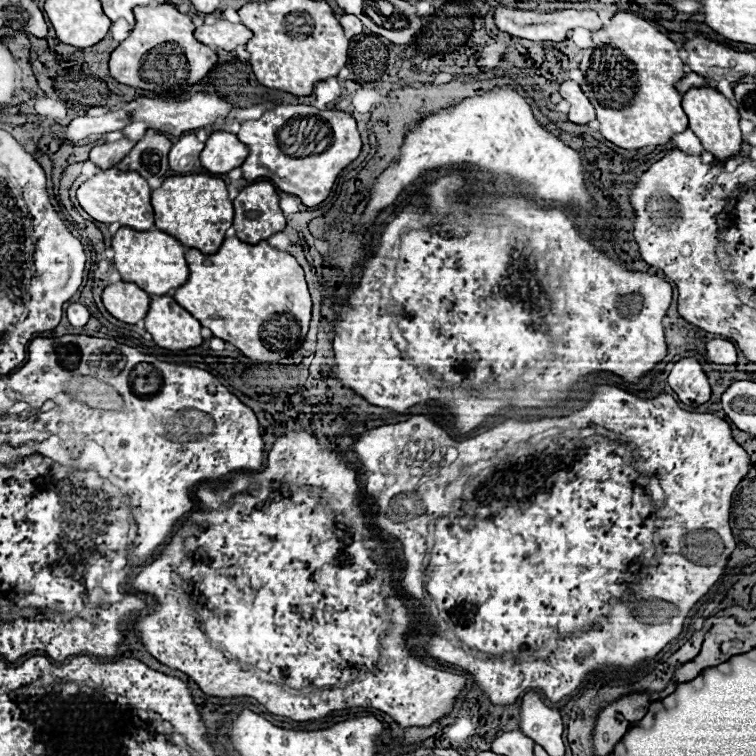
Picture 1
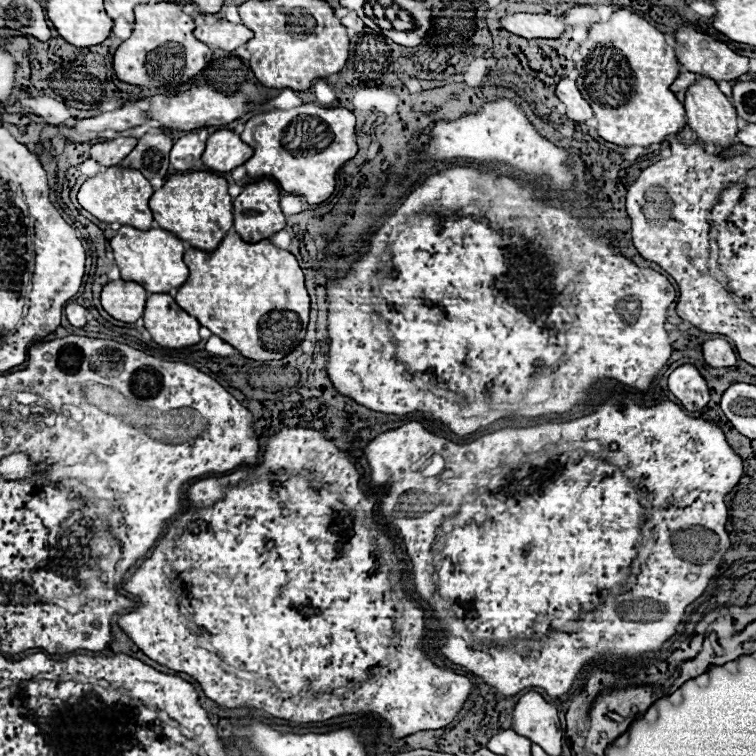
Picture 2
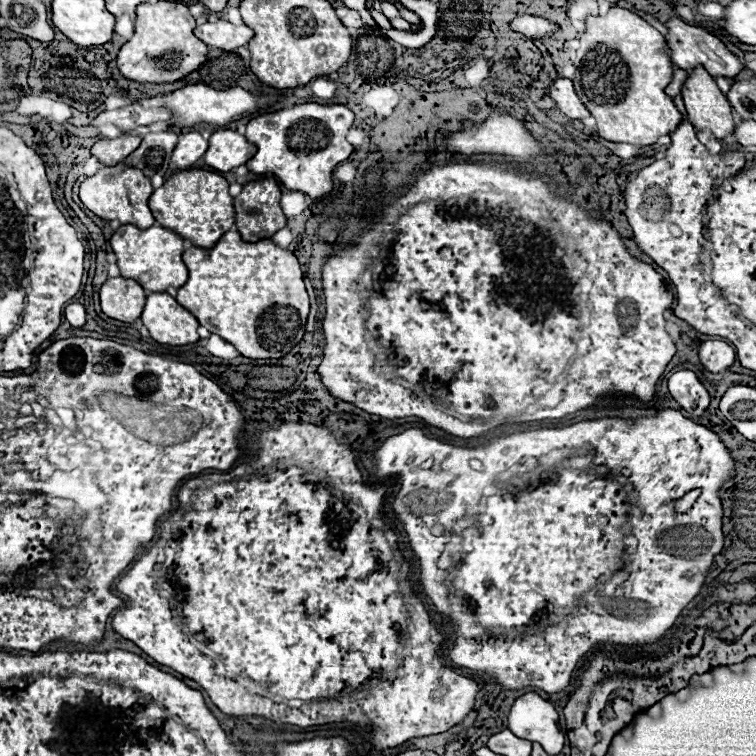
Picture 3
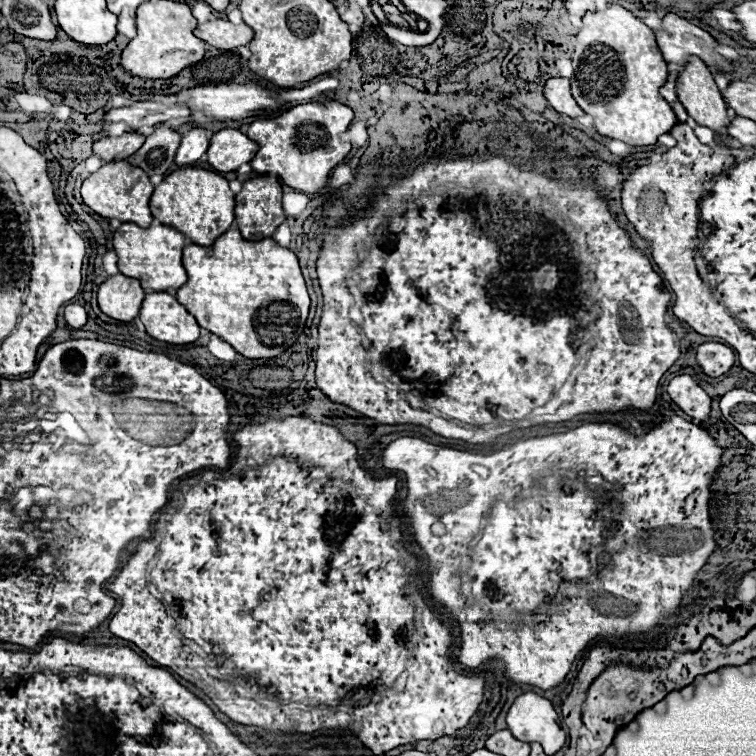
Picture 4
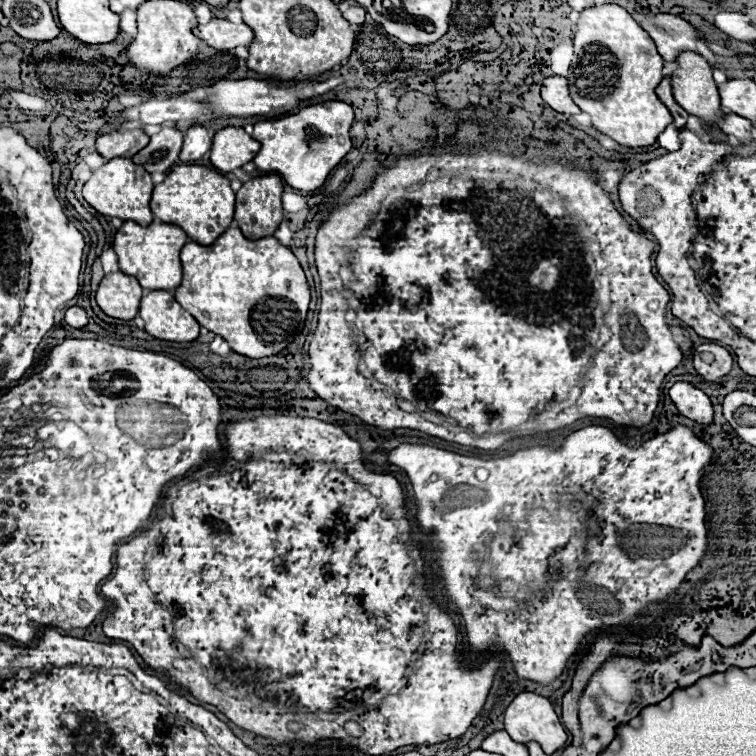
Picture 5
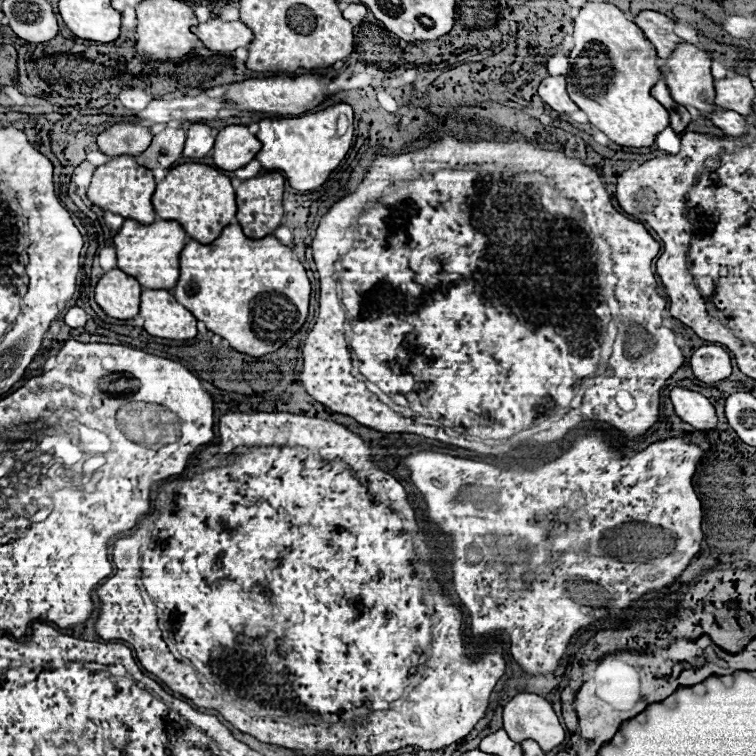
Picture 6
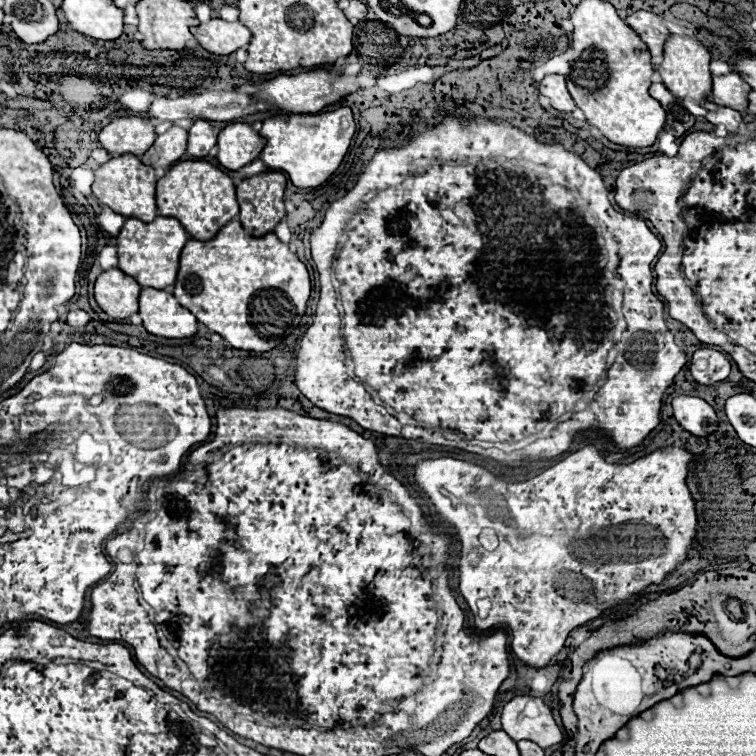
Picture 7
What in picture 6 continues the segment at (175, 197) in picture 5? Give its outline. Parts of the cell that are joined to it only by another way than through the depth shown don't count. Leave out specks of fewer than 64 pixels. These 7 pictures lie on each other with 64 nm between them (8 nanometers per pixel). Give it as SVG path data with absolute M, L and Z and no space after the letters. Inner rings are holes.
M180 164L168 170L168 176L156 184L152 206L158 218L176 220L190 238L200 244L214 242L222 228L226 228L236 216L236 196L230 178L206 164Z

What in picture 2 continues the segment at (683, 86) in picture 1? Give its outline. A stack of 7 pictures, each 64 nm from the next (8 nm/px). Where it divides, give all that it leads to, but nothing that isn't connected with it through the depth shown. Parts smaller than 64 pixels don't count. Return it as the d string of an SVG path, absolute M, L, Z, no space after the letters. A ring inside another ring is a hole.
M682 72L676 80L674 80L674 84L670 86L672 88L672 92L676 94L676 98L678 100L684 100L684 94L686 94L686 88L690 86L690 84L694 84L698 80L698 76L696 74L690 74L690 72Z

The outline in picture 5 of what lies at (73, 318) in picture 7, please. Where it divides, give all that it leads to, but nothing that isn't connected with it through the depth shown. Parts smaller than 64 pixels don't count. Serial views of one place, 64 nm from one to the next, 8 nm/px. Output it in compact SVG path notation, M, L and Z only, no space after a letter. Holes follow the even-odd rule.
M72 306L72 308L66 310L66 322L68 322L72 328L82 328L82 326L86 326L88 316L86 316L84 308L80 308L80 306Z

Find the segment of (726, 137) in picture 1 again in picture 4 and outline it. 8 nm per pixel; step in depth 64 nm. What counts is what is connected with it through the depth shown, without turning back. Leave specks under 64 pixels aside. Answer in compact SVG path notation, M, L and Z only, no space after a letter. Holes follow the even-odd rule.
M690 58L686 68L680 72L678 98L700 126L712 128L716 134L724 134L730 126L728 106L714 82L710 68L700 58Z

